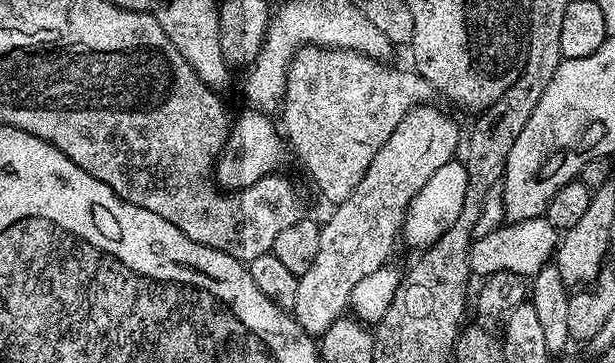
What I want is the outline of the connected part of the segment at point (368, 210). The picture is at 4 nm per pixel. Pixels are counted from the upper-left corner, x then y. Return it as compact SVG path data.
M426 103L411 110L391 131L387 143L379 147L375 159L371 159L371 167L359 179L359 187L347 195L347 199L336 202L333 214L321 225L319 235L319 251L315 254L315 263L307 271L303 271L298 276L298 291L295 296L295 303L291 310L291 315L310 335L320 335L335 323L335 319L343 316L349 309L349 299L351 291L355 291L355 283L366 276L371 275L371 271L379 271L390 260L393 253L393 244L399 241L399 234L402 232L405 222L405 211L408 209L411 199L443 167L448 161L454 160L458 155L457 144L462 144L463 133L457 130L457 125L441 109L432 109L432 104Z

